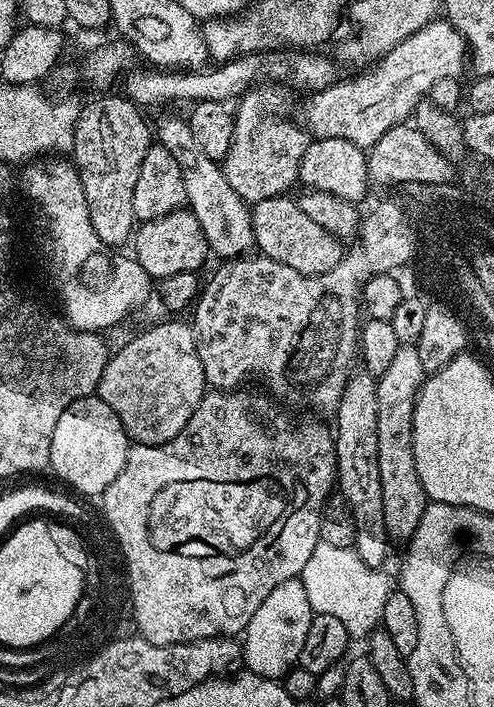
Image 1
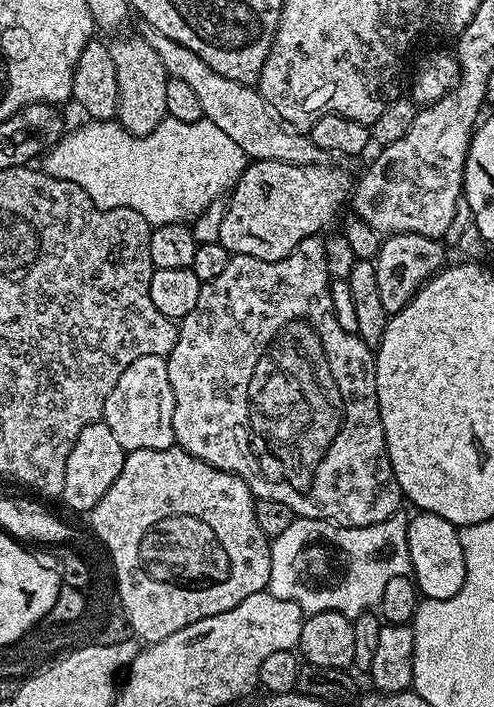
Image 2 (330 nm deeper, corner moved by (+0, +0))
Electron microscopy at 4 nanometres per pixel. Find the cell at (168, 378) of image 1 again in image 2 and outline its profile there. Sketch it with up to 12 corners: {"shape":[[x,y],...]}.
{"shape":[[168,361],[130,362],[102,423],[125,453],[176,444]]}

